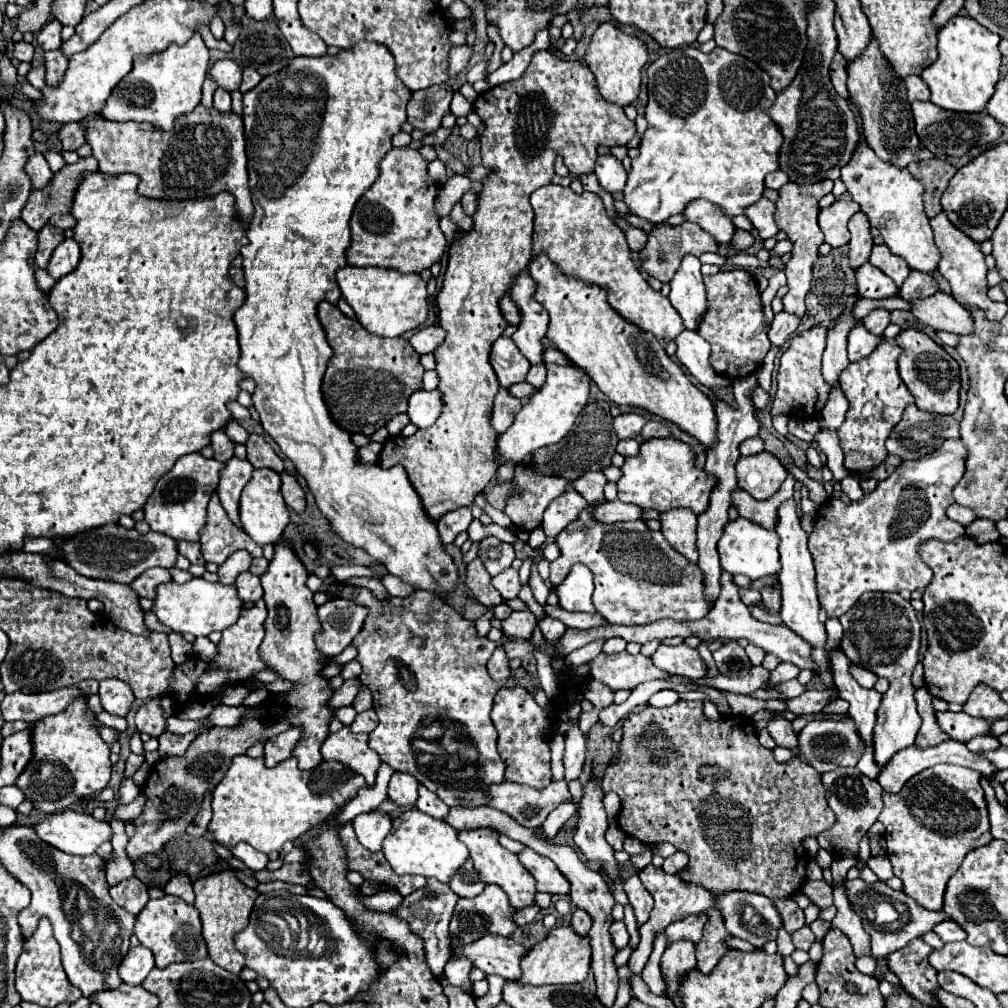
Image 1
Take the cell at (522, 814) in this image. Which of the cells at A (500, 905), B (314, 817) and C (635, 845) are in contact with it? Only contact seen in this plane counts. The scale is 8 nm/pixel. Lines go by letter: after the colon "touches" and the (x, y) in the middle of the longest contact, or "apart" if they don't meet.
A: apart
B: apart
C: apart

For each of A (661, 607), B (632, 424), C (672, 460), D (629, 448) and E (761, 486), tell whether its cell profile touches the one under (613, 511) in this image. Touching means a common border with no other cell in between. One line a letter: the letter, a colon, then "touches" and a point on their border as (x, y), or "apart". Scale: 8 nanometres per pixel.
A: touches (603, 522)
B: apart
C: touches (630, 503)
D: apart
E: apart

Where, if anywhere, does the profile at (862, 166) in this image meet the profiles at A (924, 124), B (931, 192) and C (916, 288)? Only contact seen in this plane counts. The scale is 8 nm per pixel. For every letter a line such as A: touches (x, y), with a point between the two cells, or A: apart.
A: apart
B: touches (922, 193)
C: touches (922, 271)

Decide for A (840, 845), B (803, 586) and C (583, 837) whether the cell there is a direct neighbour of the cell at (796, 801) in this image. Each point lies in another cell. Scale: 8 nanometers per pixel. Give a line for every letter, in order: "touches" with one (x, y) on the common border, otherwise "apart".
A: touches (828, 806)
B: apart
C: touches (601, 787)

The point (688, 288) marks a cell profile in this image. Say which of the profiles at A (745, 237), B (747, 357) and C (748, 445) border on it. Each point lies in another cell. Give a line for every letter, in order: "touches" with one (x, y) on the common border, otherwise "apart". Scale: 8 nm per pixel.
A: apart
B: touches (707, 302)
C: apart

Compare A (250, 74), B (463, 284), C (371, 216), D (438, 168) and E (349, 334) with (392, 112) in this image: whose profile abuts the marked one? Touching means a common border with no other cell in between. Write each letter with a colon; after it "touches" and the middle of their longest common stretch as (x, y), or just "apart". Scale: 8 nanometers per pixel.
A: touches (253, 87)
B: touches (411, 487)
C: touches (357, 202)
D: apart
E: touches (326, 366)

